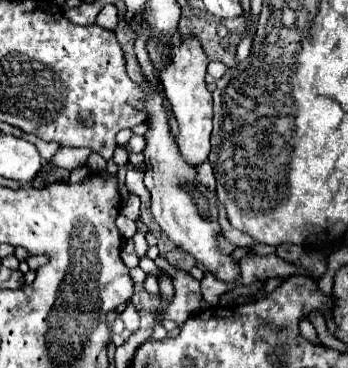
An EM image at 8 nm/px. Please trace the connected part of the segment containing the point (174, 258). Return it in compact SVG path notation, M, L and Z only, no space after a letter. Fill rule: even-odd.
M179 248L167 254L167 262L173 264L173 266L177 266L177 268L181 268L181 270L185 270L185 272L189 272L189 270L197 264L197 262L193 262L191 254L185 254L185 252L179 250Z

